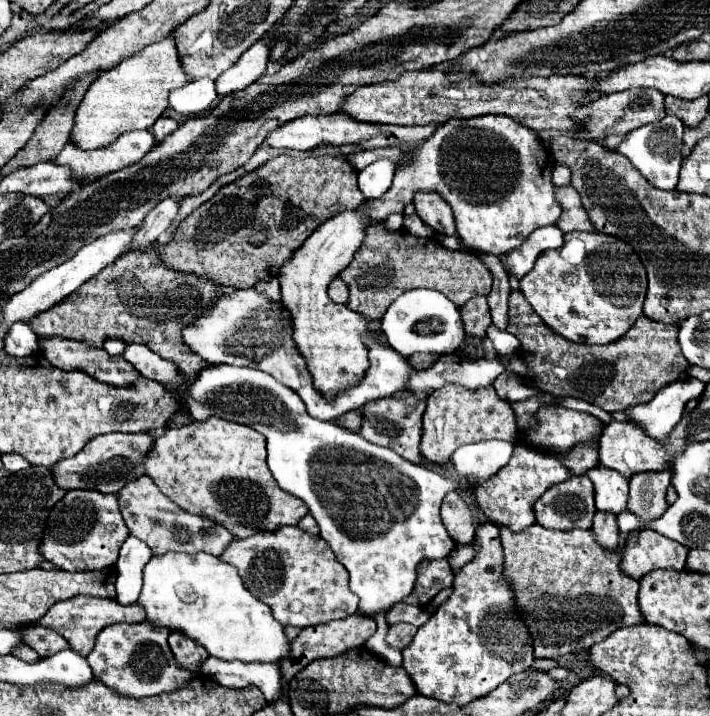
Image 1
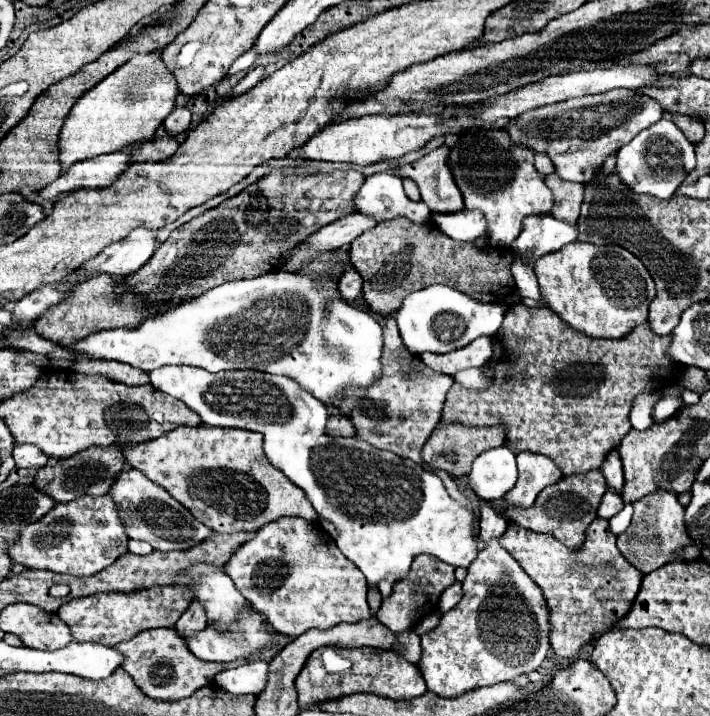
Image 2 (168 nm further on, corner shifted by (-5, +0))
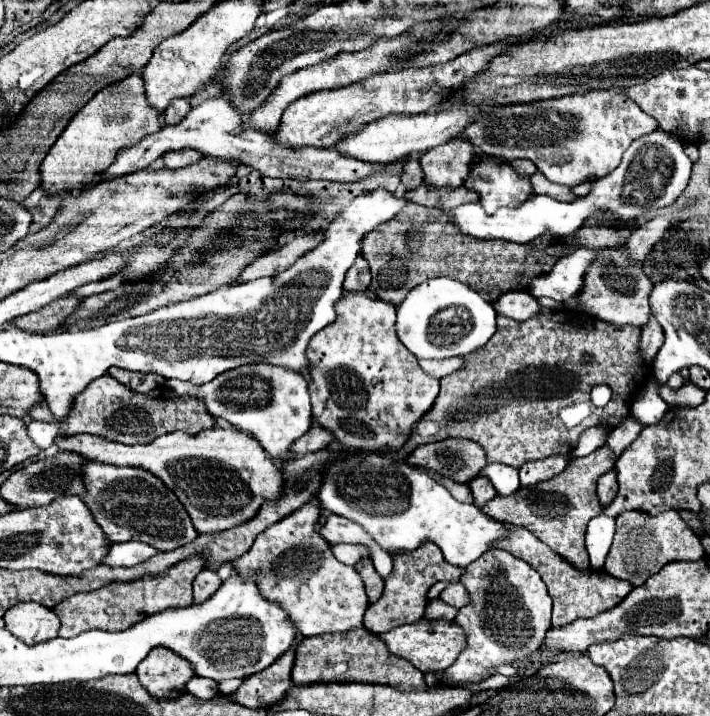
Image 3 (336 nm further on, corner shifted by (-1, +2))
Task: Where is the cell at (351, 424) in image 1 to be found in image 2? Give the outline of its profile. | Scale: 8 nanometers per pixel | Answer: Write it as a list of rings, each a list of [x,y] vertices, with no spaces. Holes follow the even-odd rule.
[[[332,415],[328,419],[328,435],[354,437],[354,425],[346,415]]]

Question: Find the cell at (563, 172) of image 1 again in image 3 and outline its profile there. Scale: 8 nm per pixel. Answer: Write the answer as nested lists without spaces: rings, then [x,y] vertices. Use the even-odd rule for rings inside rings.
[[[608,89],[492,109],[468,125],[464,137],[472,141],[480,155],[508,161],[530,159],[546,179],[574,187],[608,175],[620,165],[620,159],[632,141],[656,129],[654,117],[646,115],[626,95]]]

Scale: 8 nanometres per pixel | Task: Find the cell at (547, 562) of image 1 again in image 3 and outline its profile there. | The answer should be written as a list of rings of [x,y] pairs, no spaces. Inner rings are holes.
[[[508,525],[508,527],[510,527],[510,535],[506,539],[502,539],[498,543],[498,547],[504,551],[510,551],[514,557],[526,561],[540,573],[540,577],[546,583],[548,593],[554,601],[554,609],[552,609],[554,627],[562,627],[562,625],[572,623],[574,619],[594,617],[602,611],[608,611],[614,605],[618,605],[632,591],[632,585],[628,581],[608,577],[602,571],[592,571],[590,575],[584,575],[576,567],[572,569],[570,563],[566,563],[562,557],[558,557],[558,553],[554,553],[546,543],[540,543],[528,529],[520,529],[516,525]]]

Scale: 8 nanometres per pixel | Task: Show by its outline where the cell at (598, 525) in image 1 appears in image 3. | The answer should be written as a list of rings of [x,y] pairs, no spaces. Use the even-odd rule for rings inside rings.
[[[608,471],[600,477],[598,481],[598,499],[602,503],[602,507],[606,507],[614,497],[616,497],[616,491],[618,491],[618,483],[616,483],[616,471]]]

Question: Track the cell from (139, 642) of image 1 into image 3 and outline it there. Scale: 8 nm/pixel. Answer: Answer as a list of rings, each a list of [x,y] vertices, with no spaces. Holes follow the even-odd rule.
[[[156,647],[136,669],[140,685],[158,699],[176,699],[186,693],[186,683],[194,677],[188,661],[176,653]]]

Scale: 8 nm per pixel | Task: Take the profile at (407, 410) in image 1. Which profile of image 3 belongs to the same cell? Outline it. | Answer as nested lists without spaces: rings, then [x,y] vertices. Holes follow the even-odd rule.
[[[346,293],[336,301],[336,321],[316,333],[306,349],[312,365],[308,381],[312,419],[332,429],[344,449],[400,449],[440,391],[440,381],[422,373],[416,357],[400,345],[394,321],[392,303],[366,293]]]

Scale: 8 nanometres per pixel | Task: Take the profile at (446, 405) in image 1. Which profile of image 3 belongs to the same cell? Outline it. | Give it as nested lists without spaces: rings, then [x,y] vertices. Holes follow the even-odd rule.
[[[444,439],[416,447],[406,463],[432,469],[456,483],[468,483],[486,465],[486,455],[484,449],[470,439]]]

